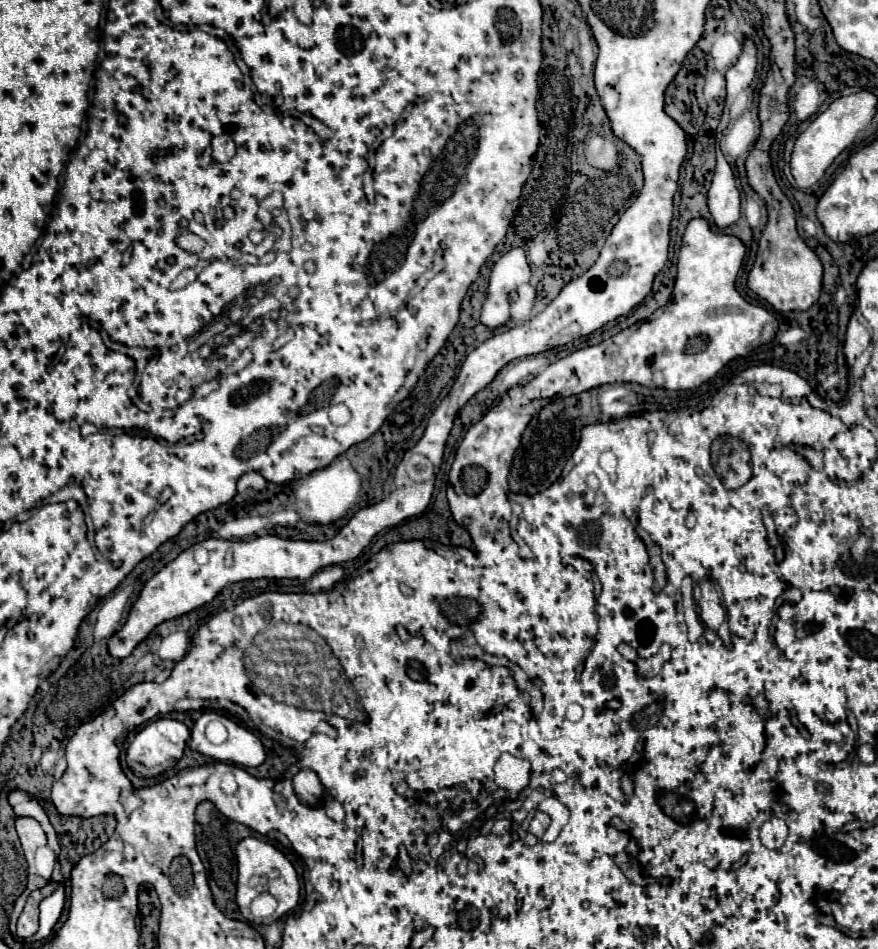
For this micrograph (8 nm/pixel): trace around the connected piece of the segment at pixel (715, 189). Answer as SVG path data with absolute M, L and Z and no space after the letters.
M716 146L716 167L711 187L707 191L707 207L713 223L719 229L733 225L739 219L739 203L741 203L741 197L735 185L731 166L719 146Z

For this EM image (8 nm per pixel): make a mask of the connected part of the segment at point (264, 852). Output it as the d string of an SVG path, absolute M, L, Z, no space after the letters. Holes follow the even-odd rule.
M247 837L239 843L237 847L237 865L239 865L239 877L237 877L237 905L239 905L239 911L241 915L251 921L251 923L271 923L271 921L277 921L281 915L285 915L287 911L291 911L297 903L299 903L299 889L301 885L299 879L297 879L297 873L293 869L293 865L289 863L289 859L277 851L273 845L265 843L263 839L257 839L257 837ZM259 893L271 893L275 899L277 899L277 909L273 913L273 917L269 917L267 921L259 919L259 917L253 917L251 915L251 901L259 895Z

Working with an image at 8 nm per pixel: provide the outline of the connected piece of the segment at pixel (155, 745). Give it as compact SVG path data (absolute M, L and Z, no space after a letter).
M175 719L145 725L127 747L127 765L137 777L155 777L165 765L175 765L185 751L189 729Z

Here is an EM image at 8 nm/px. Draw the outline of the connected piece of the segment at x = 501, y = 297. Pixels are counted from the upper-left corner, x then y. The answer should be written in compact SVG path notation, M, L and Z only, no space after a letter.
M515 247L505 253L491 271L487 299L481 307L481 323L491 329L505 325L510 318L509 293L527 283L529 277L531 269L525 261L525 251Z

